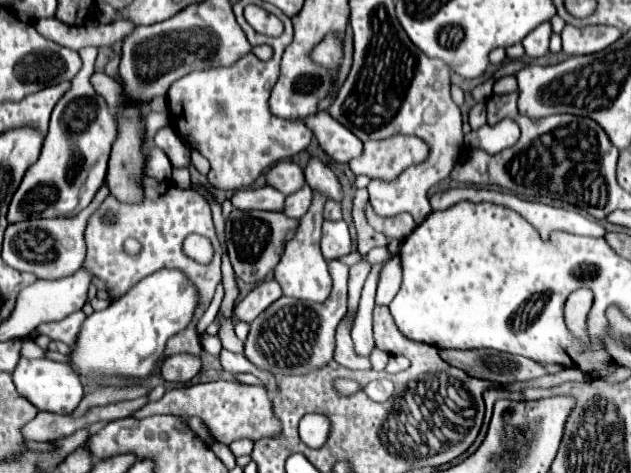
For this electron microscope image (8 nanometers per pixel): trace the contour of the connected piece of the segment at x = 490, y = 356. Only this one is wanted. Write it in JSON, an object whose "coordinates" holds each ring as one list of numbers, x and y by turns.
{"coordinates":[[440,349,440,357,444,357,446,363,466,371,470,377,478,379,490,379,498,385,510,385,514,381,534,379,546,375,538,363,526,357,492,351,492,349]]}

